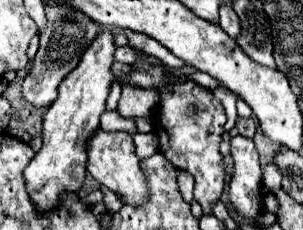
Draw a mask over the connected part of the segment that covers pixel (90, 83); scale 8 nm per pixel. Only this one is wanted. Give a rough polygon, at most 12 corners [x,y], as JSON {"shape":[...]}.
{"shape":[[99,32],[43,116],[23,172],[39,210],[85,180],[117,46]]}

